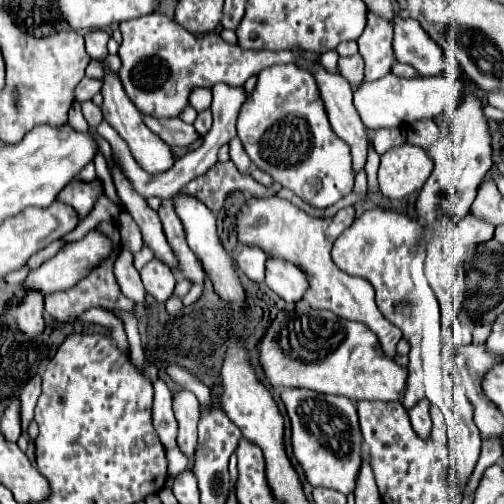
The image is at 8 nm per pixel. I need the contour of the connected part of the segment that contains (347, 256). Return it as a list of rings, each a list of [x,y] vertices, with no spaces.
[[[382,209],[364,211],[356,223],[346,229],[332,247],[332,261],[346,271],[348,275],[358,275],[372,283],[376,289],[376,303],[382,315],[402,329],[404,337],[408,337],[410,349],[410,381],[416,381],[416,375],[422,375],[422,359],[420,359],[420,339],[422,339],[422,325],[414,303],[414,283],[410,277],[410,263],[414,261],[412,249],[414,241],[418,241],[418,221]]]

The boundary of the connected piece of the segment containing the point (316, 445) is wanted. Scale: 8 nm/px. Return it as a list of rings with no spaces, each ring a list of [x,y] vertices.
[[[284,389],[282,401],[292,421],[292,447],[310,485],[336,489],[344,495],[356,489],[362,467],[362,433],[356,407],[346,397],[324,395],[310,389]]]

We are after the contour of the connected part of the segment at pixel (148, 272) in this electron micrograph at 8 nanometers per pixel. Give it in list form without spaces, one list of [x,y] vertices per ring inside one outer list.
[[[152,259],[150,263],[146,263],[140,275],[148,295],[152,295],[156,301],[166,303],[168,297],[174,293],[174,285],[176,285],[174,273],[166,269],[166,265],[162,265],[158,259]]]

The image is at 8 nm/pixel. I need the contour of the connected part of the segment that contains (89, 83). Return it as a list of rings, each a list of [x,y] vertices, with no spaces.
[[[84,77],[78,87],[74,89],[74,101],[78,103],[84,103],[84,101],[90,101],[102,87],[102,81],[98,79],[90,79],[90,77]]]

